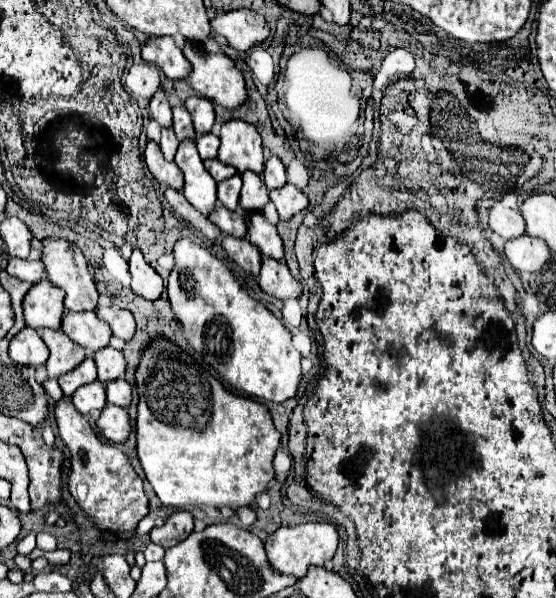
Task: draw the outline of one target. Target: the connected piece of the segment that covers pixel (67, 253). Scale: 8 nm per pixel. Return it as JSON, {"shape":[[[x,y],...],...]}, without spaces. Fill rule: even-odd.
{"shape":[[[45,240],[43,242],[43,264],[45,264],[45,272],[47,278],[65,290],[65,308],[73,310],[73,312],[89,312],[97,308],[97,290],[95,290],[95,282],[93,282],[93,274],[87,266],[85,256],[81,254],[81,250],[67,242],[67,240]]]}

